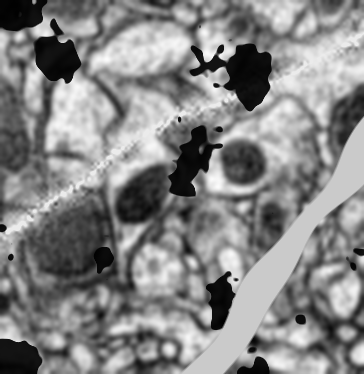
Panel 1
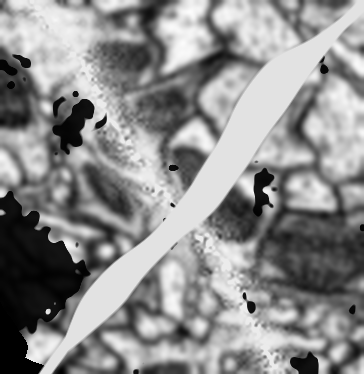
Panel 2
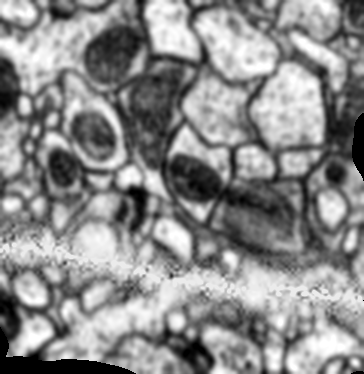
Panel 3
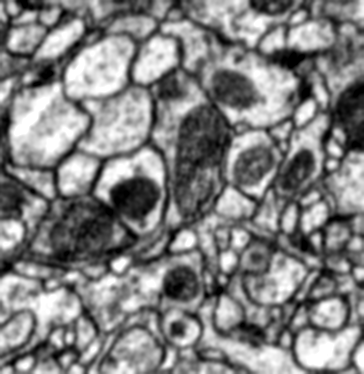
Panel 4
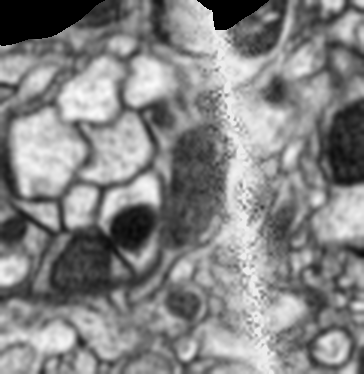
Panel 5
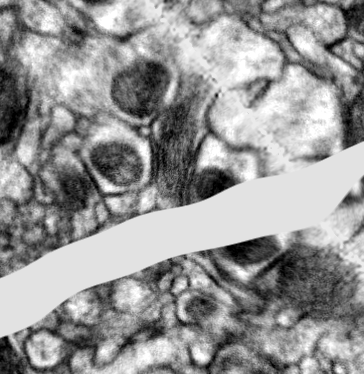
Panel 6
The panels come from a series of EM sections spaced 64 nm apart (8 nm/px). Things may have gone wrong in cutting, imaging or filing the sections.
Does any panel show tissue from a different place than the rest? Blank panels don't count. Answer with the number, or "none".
none

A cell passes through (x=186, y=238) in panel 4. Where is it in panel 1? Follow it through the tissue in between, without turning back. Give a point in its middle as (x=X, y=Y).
(x=156, y=272)

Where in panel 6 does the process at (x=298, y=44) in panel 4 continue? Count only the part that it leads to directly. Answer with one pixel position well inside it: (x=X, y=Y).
(x=35, y=12)

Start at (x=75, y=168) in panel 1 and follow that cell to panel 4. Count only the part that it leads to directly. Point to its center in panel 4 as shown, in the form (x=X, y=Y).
(x=42, y=181)

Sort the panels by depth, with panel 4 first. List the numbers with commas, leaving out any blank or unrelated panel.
4, 5, 6, 3, 2, 1

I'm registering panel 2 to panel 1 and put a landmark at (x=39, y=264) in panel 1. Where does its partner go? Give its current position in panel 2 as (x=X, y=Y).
(x=357, y=286)

